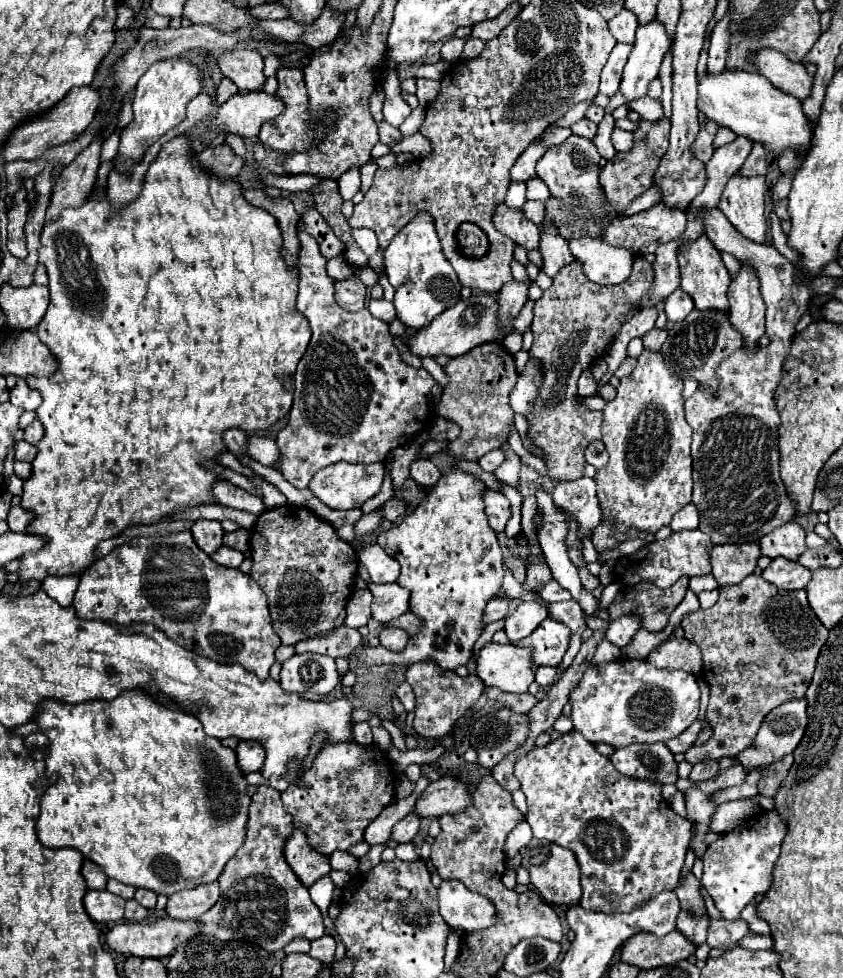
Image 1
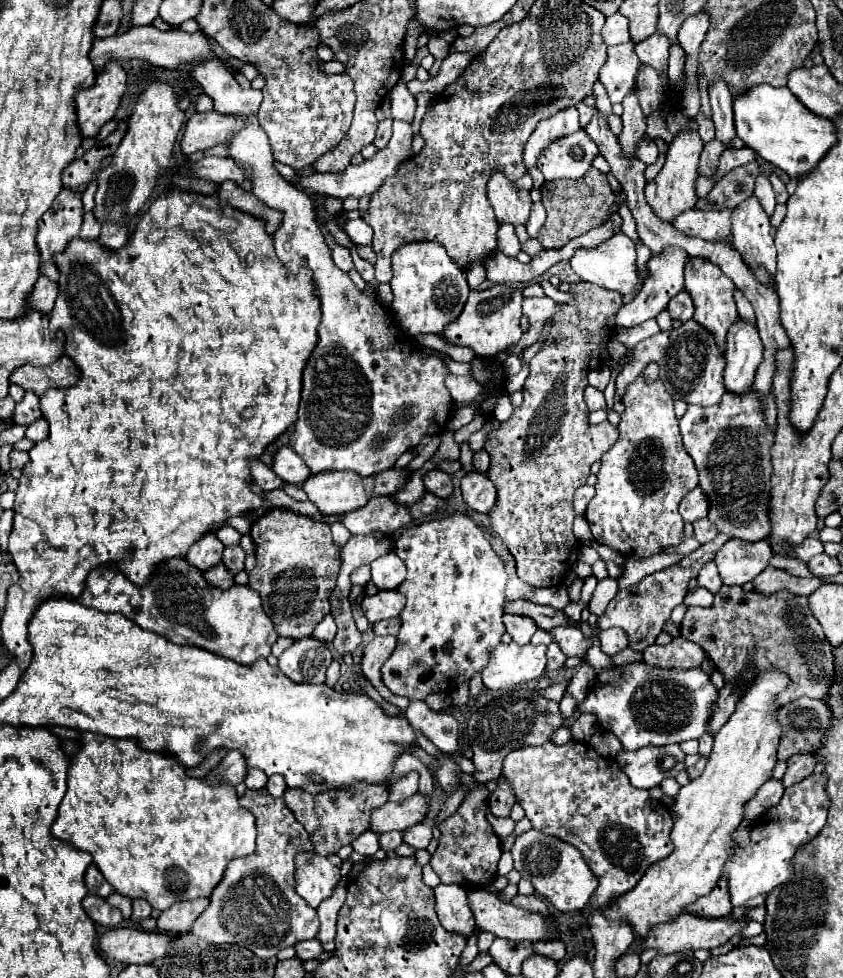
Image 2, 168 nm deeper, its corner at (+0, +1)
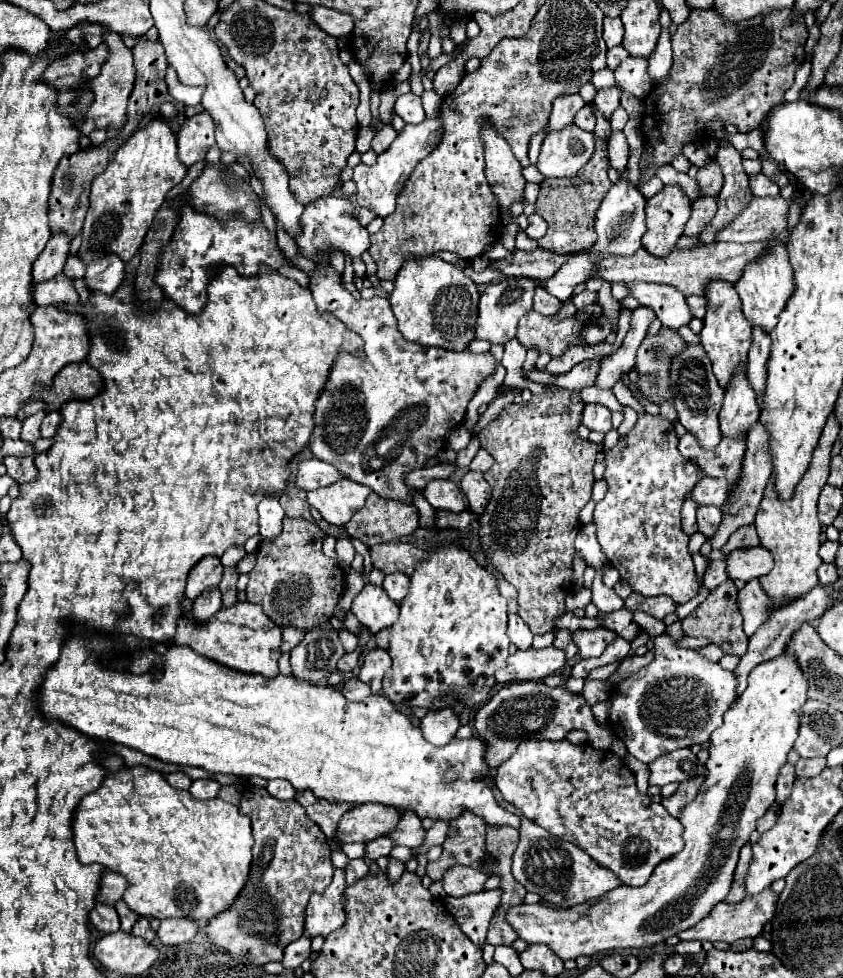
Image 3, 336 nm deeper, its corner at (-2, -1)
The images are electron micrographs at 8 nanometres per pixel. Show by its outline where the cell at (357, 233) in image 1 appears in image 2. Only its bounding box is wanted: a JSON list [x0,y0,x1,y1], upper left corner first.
[345,219,373,245]

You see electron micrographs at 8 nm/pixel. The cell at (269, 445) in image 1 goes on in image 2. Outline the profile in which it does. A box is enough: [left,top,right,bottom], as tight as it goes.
[273,447,309,485]

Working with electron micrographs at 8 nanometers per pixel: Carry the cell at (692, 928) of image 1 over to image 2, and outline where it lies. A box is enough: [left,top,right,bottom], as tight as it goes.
[685,879,731,919]

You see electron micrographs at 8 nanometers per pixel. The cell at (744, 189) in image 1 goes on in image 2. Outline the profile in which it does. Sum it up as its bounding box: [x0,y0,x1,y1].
[731,195,777,277]

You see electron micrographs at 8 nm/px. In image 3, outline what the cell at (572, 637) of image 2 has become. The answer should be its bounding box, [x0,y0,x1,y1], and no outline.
[575,627,619,657]

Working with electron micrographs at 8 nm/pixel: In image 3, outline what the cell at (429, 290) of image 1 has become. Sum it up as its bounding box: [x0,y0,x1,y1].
[387,257,479,351]

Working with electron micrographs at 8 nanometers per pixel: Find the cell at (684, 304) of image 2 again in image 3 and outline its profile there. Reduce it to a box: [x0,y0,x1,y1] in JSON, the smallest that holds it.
[687,295,707,319]

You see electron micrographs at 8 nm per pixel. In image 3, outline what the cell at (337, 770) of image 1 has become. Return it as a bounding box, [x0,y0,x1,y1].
[297,791,353,849]

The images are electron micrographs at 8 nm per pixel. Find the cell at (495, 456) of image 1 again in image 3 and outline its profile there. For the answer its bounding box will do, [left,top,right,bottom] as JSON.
[469,449,493,471]

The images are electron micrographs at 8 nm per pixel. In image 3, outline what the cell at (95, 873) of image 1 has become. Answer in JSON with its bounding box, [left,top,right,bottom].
[97,871,129,905]

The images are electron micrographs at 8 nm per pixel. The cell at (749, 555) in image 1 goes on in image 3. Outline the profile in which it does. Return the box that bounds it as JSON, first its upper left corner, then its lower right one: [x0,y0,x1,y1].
[727,547,773,581]

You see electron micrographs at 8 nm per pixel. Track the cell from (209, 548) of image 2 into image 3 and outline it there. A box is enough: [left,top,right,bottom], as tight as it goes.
[185,559,223,601]

